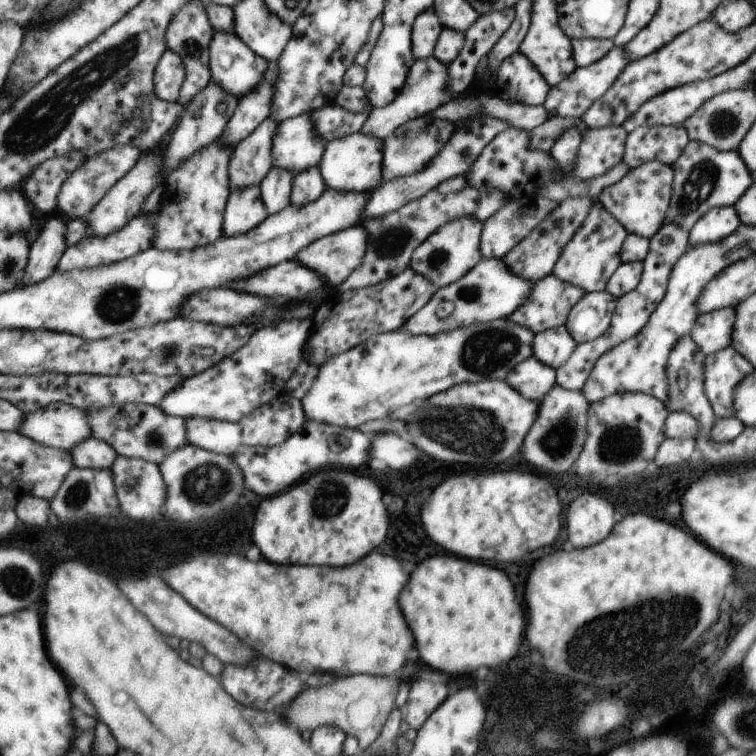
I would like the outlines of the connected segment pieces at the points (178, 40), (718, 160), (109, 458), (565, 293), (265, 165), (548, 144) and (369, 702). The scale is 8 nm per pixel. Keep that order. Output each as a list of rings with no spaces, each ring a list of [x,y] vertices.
[[[187,2],[185,8],[181,10],[181,14],[177,14],[177,20],[173,18],[169,22],[165,34],[167,48],[181,58],[185,70],[183,84],[180,86],[179,96],[177,96],[176,101],[179,106],[185,106],[209,82],[210,74],[207,62],[207,44],[209,44],[209,40],[211,40],[211,26],[207,22],[205,12],[201,8],[197,8],[197,6],[193,6],[191,2]]]
[[[687,141],[679,158],[672,164],[673,194],[665,224],[671,222],[677,228],[689,232],[693,224],[711,208],[734,207],[741,194],[752,184],[748,167],[736,150],[720,151],[701,142]]]
[[[95,437],[87,438],[85,444],[81,442],[71,450],[73,462],[81,468],[109,468],[116,455],[114,448]]]
[[[551,274],[534,282],[523,304],[517,310],[513,310],[508,319],[513,324],[528,328],[535,335],[545,329],[563,325],[565,318],[568,318],[571,310],[576,306],[576,302],[584,298],[585,294],[586,292],[581,287],[573,286],[568,282],[561,282],[561,279],[555,278]]]
[[[263,120],[253,134],[241,140],[233,148],[233,162],[229,162],[229,190],[247,188],[259,184],[269,168],[271,161],[271,138],[279,122]]]
[[[557,116],[549,117],[543,124],[535,126],[529,132],[529,148],[533,150],[541,150],[548,152],[552,149],[553,144],[557,142],[557,138],[561,138],[561,132],[567,128],[577,128],[580,136],[587,132],[587,127],[580,118],[559,118]]]
[[[352,674],[337,677],[333,682],[305,688],[289,702],[289,710],[285,712],[285,722],[291,722],[295,730],[315,730],[318,726],[333,725],[342,730],[346,736],[357,739],[359,751],[365,750],[381,732],[389,712],[394,707],[394,698],[400,680],[377,675]]]

